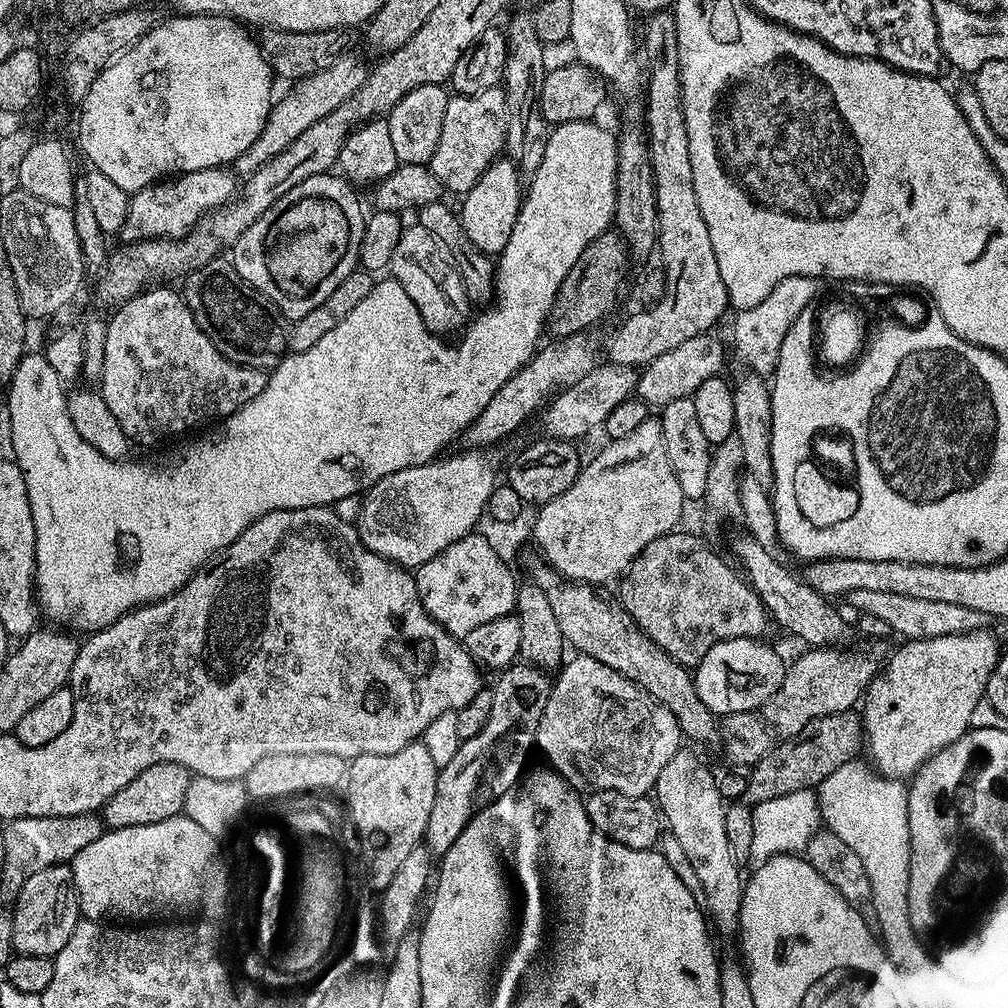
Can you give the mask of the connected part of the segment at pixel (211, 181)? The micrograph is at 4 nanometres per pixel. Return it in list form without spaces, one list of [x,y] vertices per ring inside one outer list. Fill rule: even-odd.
[[[221,166],[181,172],[131,193],[126,222],[119,230],[119,239],[122,238],[121,241],[124,242],[135,242],[188,235],[189,231],[199,224],[203,216],[207,216],[215,208],[221,208],[237,195],[237,177],[228,171],[227,167]]]

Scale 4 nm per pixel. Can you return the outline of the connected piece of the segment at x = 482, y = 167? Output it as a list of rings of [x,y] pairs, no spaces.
[[[497,86],[482,90],[473,96],[453,95],[446,106],[446,118],[442,118],[442,138],[438,138],[438,150],[430,161],[432,173],[441,185],[457,194],[469,192],[482,178],[482,174],[505,151],[506,102],[504,89]]]

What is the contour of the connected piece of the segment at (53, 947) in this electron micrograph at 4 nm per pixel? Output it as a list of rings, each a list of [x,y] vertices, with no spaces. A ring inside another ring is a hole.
[[[68,864],[46,866],[38,874],[26,878],[26,886],[16,899],[14,910],[14,938],[12,947],[19,954],[38,954],[39,956],[56,957],[70,942],[74,926],[80,923],[80,903],[74,886],[74,874]]]

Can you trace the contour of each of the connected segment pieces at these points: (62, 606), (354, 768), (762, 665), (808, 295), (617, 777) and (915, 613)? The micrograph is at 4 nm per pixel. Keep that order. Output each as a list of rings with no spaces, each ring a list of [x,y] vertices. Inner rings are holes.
[[[595,119],[575,120],[574,122],[555,125],[555,127],[549,131],[548,141],[546,142],[546,154],[542,154],[542,166],[538,166],[538,170],[530,178],[529,184],[532,185],[530,185],[529,188],[527,185],[526,195],[523,197],[520,205],[520,213],[514,222],[514,230],[510,234],[510,242],[506,242],[503,252],[499,253],[498,256],[494,303],[491,306],[485,307],[483,311],[481,311],[484,313],[482,313],[480,317],[477,315],[475,319],[463,329],[462,337],[464,336],[464,341],[462,341],[457,348],[451,348],[450,345],[444,344],[448,342],[445,342],[441,337],[429,332],[427,326],[422,322],[422,314],[418,314],[418,310],[410,302],[406,290],[402,290],[402,286],[397,280],[385,278],[381,284],[380,281],[373,283],[372,292],[366,294],[366,298],[362,298],[362,302],[358,302],[358,306],[354,306],[354,310],[350,310],[350,314],[346,314],[346,318],[342,318],[342,322],[338,322],[338,326],[334,326],[334,330],[330,330],[330,334],[323,336],[315,346],[310,346],[310,350],[306,350],[305,352],[293,352],[285,355],[284,359],[281,360],[275,368],[271,369],[266,386],[262,390],[262,394],[258,394],[258,398],[250,398],[250,402],[246,402],[234,414],[225,416],[223,420],[219,421],[218,426],[213,427],[216,428],[213,432],[208,432],[205,436],[200,436],[197,440],[190,441],[189,444],[180,444],[177,448],[170,449],[169,452],[160,452],[157,456],[150,457],[149,460],[132,460],[133,458],[111,460],[102,454],[98,454],[98,450],[94,450],[94,446],[90,446],[90,442],[86,442],[82,438],[82,434],[78,434],[78,430],[74,430],[74,422],[70,422],[70,414],[68,413],[68,397],[66,395],[65,385],[54,374],[54,369],[51,368],[48,359],[42,354],[36,354],[36,356],[25,354],[22,358],[22,362],[18,362],[18,370],[14,370],[11,380],[7,381],[6,384],[6,388],[8,388],[8,432],[12,435],[12,452],[16,455],[13,456],[14,462],[22,470],[22,474],[26,478],[26,490],[30,494],[30,514],[34,514],[34,534],[36,535],[36,600],[38,601],[38,607],[41,613],[43,613],[45,617],[49,616],[50,619],[57,620],[57,622],[60,623],[57,625],[68,626],[64,624],[73,624],[74,627],[81,628],[84,634],[98,632],[100,629],[110,626],[115,620],[122,618],[134,608],[142,608],[145,604],[156,604],[159,600],[164,600],[168,596],[173,596],[179,588],[186,586],[186,582],[199,568],[203,568],[213,556],[217,555],[226,546],[230,546],[234,543],[258,518],[262,518],[266,514],[277,512],[283,508],[322,508],[325,506],[333,506],[340,498],[367,493],[368,489],[373,488],[382,478],[386,478],[390,474],[394,474],[403,468],[409,468],[411,464],[431,464],[433,460],[437,459],[437,457],[443,453],[440,451],[442,451],[455,436],[457,439],[457,437],[463,434],[466,429],[472,425],[474,418],[478,418],[478,414],[482,414],[482,410],[486,410],[486,402],[490,402],[490,398],[494,398],[494,394],[498,394],[498,390],[502,390],[502,386],[505,382],[510,379],[527,360],[531,360],[532,357],[536,355],[538,345],[541,343],[540,335],[545,335],[546,321],[548,317],[552,315],[552,304],[556,300],[556,295],[562,286],[562,282],[566,278],[566,274],[570,274],[570,270],[574,266],[574,262],[578,262],[582,250],[586,250],[586,246],[590,242],[594,242],[594,238],[598,238],[601,234],[609,231],[609,229],[613,227],[616,219],[616,171],[618,170],[616,136],[613,135],[613,133],[608,133],[602,125],[596,123],[597,121]]]
[[[422,742],[402,746],[402,750],[394,754],[362,754],[347,765],[348,812],[360,835],[360,852],[364,855],[364,868],[368,871],[368,884],[372,890],[390,886],[406,854],[421,847],[426,822],[430,822],[430,809],[434,806],[434,790],[437,786],[438,770]]]
[[[734,638],[710,646],[708,653],[695,665],[694,679],[703,686],[702,695],[708,707],[717,714],[756,712],[778,690],[786,664],[763,639]]]
[[[791,276],[782,278],[778,286],[774,286],[772,293],[758,306],[750,306],[750,310],[736,312],[736,321],[732,324],[732,340],[736,343],[736,352],[744,359],[745,369],[757,372],[759,376],[771,377],[776,370],[778,354],[782,350],[782,342],[786,339],[786,330],[806,310],[806,306],[811,300],[817,299],[821,295],[821,277],[819,276]]]
[[[589,656],[573,657],[559,669],[560,677],[551,685],[542,722],[538,722],[535,747],[548,759],[547,767],[581,794],[618,790],[618,794],[648,796],[656,787],[662,766],[682,748],[682,733],[674,714],[637,684],[618,674],[618,670],[610,670],[610,666],[602,666],[602,662]]]
[[[857,589],[850,590],[844,596],[845,603],[848,603],[861,614],[872,614],[874,618],[883,618],[886,626],[892,628],[893,633],[905,641],[925,640],[926,638],[942,638],[946,634],[962,634],[963,632],[975,632],[981,627],[982,613],[978,610],[970,610],[966,606],[957,606],[954,602],[933,602],[927,598],[910,598],[906,594],[889,594],[879,590]]]

